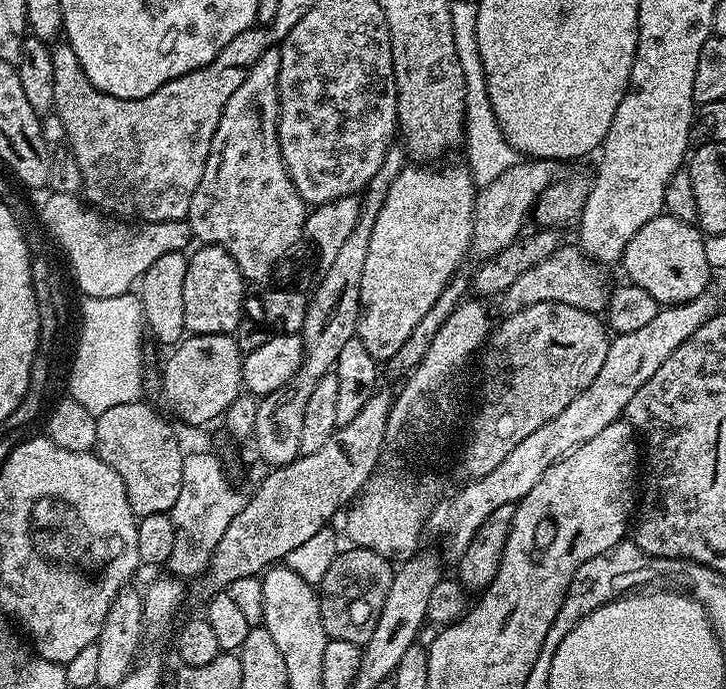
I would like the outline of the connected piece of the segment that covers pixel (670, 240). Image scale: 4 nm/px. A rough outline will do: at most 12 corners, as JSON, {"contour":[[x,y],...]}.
{"contour":[[655,216],[622,261],[660,306],[709,291],[696,224]]}

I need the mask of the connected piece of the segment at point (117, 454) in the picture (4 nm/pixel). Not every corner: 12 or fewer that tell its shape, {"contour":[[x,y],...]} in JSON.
{"contour":[[143,399],[97,415],[95,453],[137,518],[171,513],[185,449]]}

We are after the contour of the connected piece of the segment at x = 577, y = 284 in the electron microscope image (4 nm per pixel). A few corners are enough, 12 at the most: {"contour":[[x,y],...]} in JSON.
{"contour":[[561,246],[502,293],[505,313],[562,302],[603,313],[603,267]]}

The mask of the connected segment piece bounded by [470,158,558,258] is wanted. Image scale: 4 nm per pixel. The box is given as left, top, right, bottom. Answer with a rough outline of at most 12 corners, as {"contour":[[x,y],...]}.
{"contour":[[555,160],[517,162],[479,189],[471,251],[487,258],[516,241]]}

